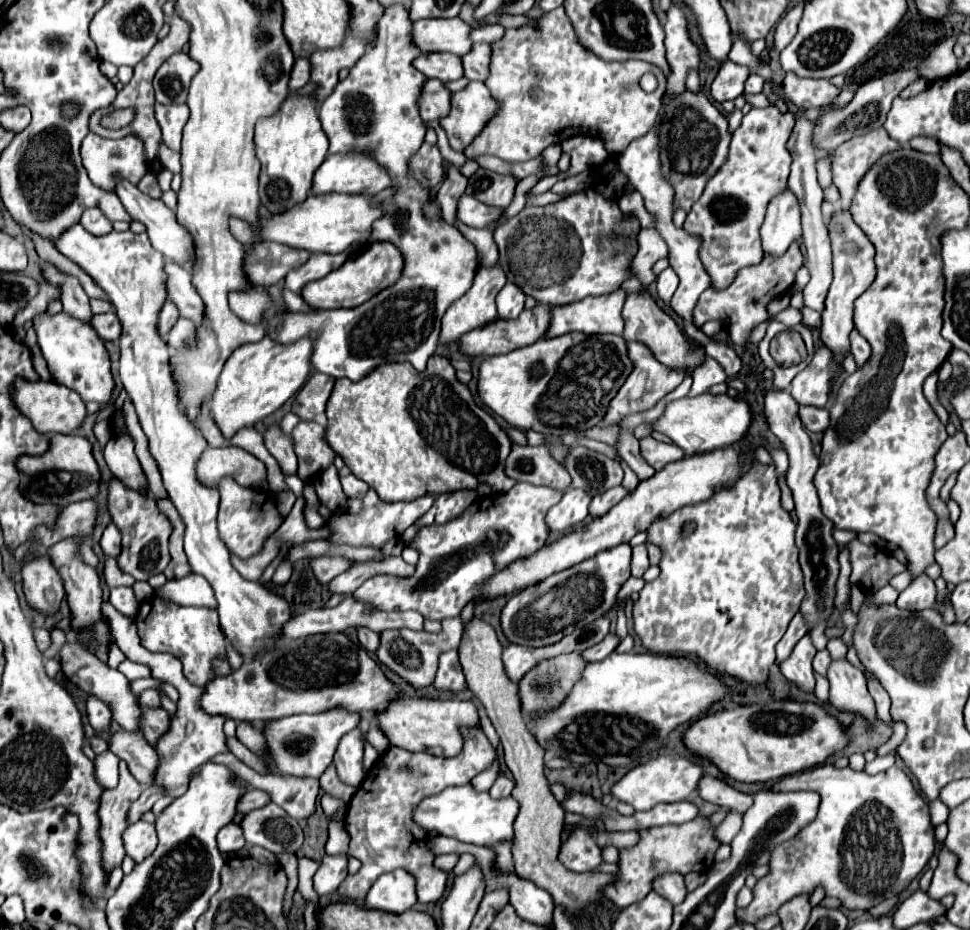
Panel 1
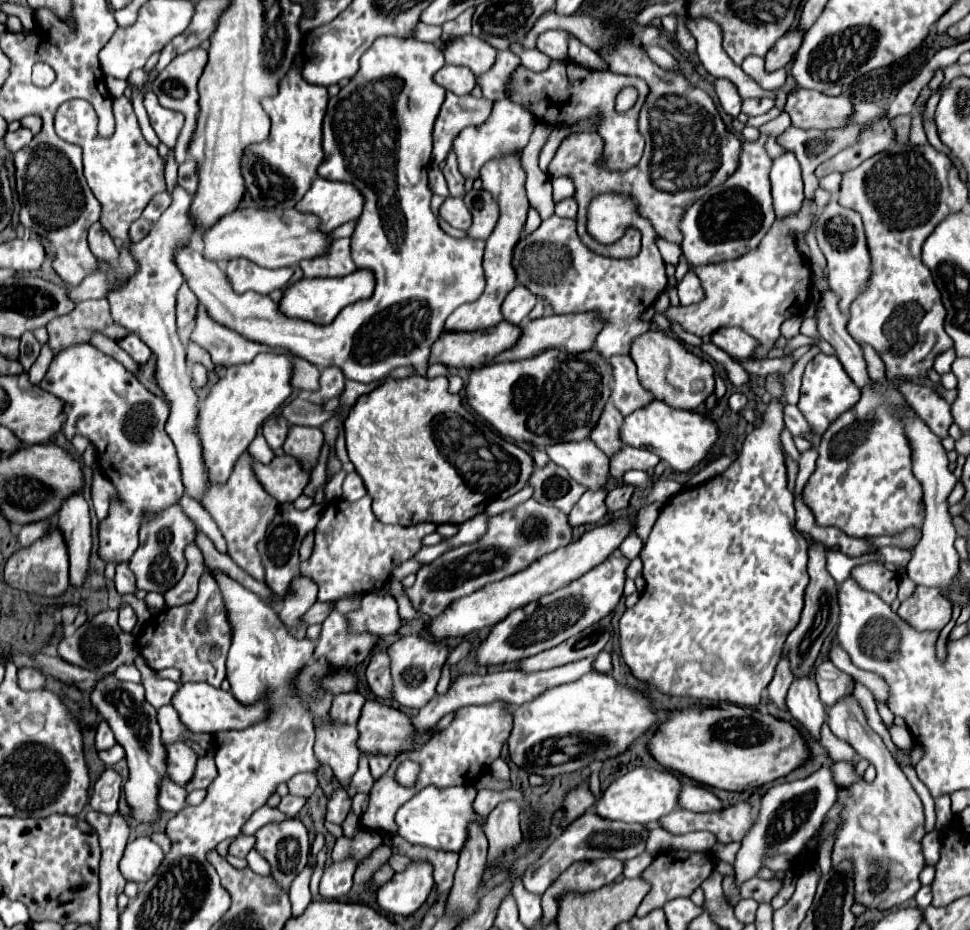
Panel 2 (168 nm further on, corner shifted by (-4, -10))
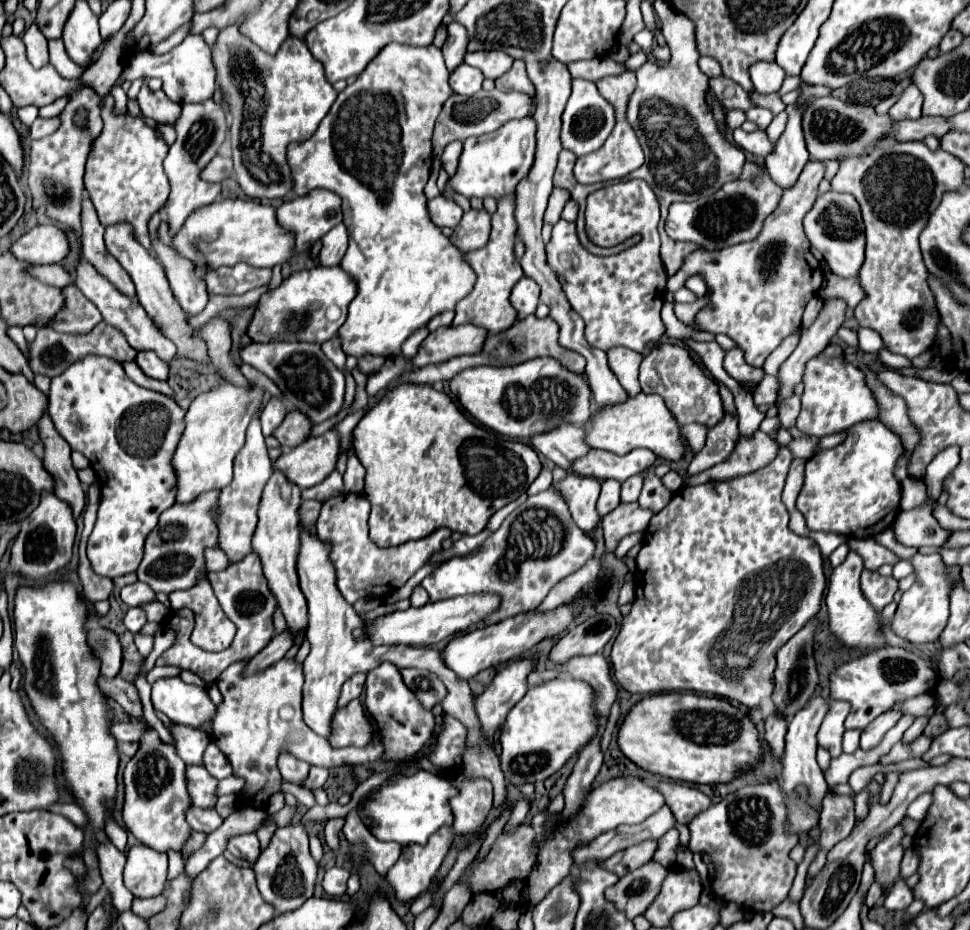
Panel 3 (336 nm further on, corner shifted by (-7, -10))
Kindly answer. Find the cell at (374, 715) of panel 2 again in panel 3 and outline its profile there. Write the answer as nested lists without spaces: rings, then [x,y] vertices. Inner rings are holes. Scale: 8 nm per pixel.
[[[352,700],[346,708],[338,708],[334,716],[334,734],[330,736],[330,744],[334,748],[344,746],[368,746],[376,740],[376,726],[368,720],[368,712],[360,700]]]

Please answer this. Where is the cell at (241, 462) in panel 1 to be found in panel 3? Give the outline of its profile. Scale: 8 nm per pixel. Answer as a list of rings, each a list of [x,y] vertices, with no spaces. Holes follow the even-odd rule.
[[[328,430],[322,436],[306,440],[294,450],[282,452],[272,468],[284,472],[284,476],[288,476],[288,480],[298,488],[312,488],[336,468],[338,442],[340,438],[336,436],[336,432]]]

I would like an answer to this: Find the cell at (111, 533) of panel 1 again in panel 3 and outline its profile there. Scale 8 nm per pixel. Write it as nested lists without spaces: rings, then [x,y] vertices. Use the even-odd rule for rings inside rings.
[[[134,582],[134,584],[128,584],[128,586],[122,588],[120,598],[122,598],[122,602],[128,604],[128,606],[140,606],[140,604],[144,604],[144,602],[154,600],[154,592],[152,592],[152,588],[148,588],[148,584],[144,584],[144,582]]]

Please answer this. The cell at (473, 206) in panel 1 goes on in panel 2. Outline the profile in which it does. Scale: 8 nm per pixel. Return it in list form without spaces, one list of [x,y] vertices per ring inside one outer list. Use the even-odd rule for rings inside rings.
[[[445,198],[445,202],[439,206],[439,216],[449,222],[453,228],[459,228],[459,230],[469,230],[469,210],[465,208],[463,200],[461,198]]]

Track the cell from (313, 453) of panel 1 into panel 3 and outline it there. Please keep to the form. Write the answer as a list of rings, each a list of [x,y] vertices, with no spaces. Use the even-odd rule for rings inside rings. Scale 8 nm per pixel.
[[[288,412],[284,422],[280,424],[280,428],[274,432],[274,436],[282,444],[282,448],[296,448],[304,440],[310,438],[312,428],[314,428],[314,424],[312,424],[312,420],[308,420],[306,414],[302,414],[302,412]]]

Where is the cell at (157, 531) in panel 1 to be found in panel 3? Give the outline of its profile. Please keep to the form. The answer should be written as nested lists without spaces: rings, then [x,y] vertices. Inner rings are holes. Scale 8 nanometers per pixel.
[[[206,492],[192,500],[192,504],[174,504],[160,514],[158,526],[148,534],[144,544],[144,558],[136,570],[138,580],[148,584],[154,592],[170,594],[174,590],[188,590],[196,584],[198,572],[206,572],[204,548],[218,546],[218,528],[212,518],[212,504],[218,492]]]

